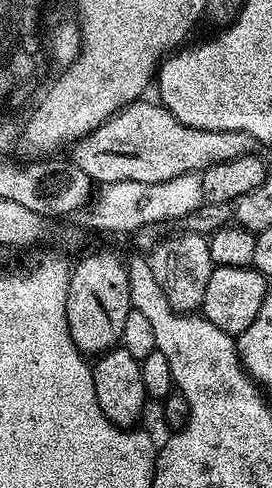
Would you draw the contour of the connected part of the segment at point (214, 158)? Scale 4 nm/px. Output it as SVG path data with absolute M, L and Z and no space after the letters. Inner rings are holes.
M138 100L113 114L99 128L74 142L71 161L94 183L135 180L139 184L159 184L190 172L200 172L223 160L235 160L252 154L255 143L243 132L211 132L191 128L156 101Z

